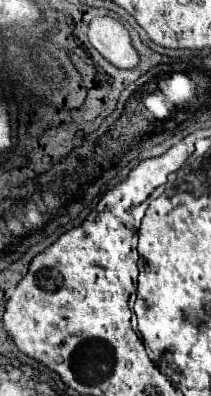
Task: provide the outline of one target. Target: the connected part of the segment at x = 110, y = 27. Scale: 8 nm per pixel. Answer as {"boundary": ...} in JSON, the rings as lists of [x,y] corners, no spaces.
{"boundary":[[[96,17],[90,23],[88,39],[92,47],[112,65],[132,69],[138,65],[138,53],[130,43],[126,25],[116,17]]]}

